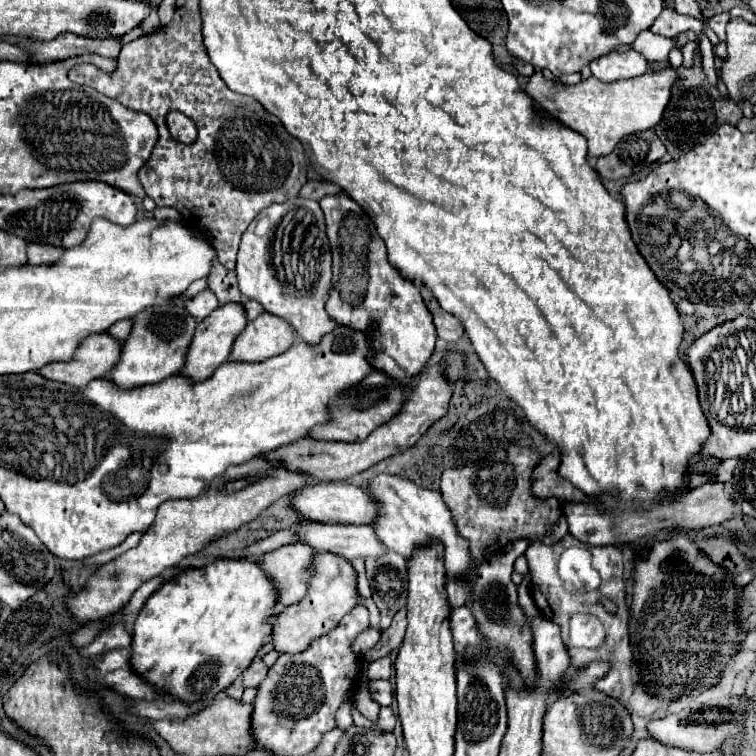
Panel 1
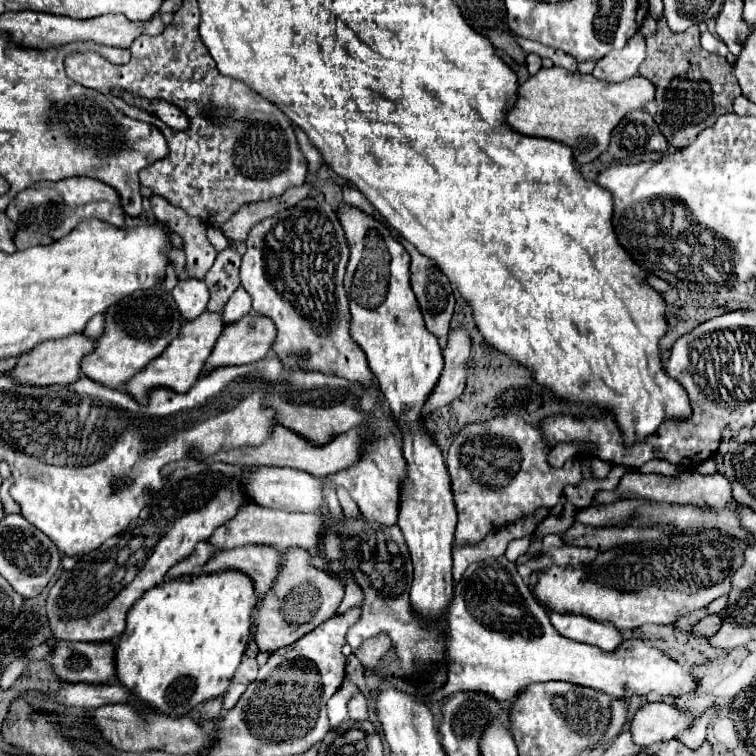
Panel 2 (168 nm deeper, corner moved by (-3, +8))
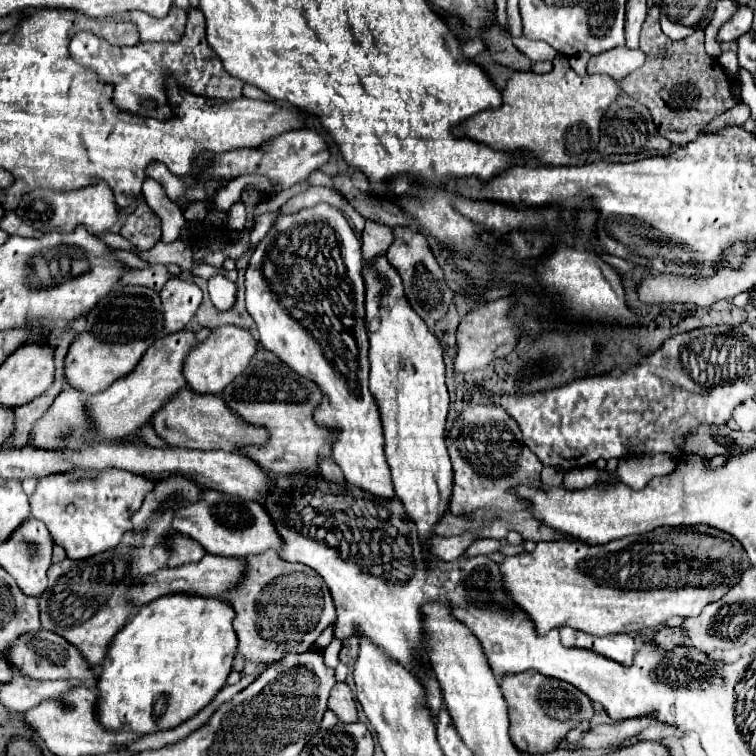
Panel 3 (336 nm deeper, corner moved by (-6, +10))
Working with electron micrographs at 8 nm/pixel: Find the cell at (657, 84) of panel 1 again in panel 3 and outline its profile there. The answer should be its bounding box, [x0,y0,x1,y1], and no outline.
[458,54,622,166]

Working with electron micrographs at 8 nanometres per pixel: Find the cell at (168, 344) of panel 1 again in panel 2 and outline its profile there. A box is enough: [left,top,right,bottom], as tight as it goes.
[81,288,181,388]

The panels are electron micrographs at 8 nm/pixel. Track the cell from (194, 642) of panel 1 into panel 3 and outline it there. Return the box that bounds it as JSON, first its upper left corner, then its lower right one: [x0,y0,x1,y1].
[98,594,238,734]

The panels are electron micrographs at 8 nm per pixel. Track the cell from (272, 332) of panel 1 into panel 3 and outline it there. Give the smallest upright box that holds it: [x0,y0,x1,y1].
[184,326,258,394]

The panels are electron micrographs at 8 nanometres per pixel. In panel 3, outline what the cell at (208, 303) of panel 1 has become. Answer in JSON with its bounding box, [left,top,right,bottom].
[160,278,202,332]

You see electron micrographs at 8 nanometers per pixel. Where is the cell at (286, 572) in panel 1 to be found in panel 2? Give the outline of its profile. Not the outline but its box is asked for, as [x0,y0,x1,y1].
[199,546,281,598]

